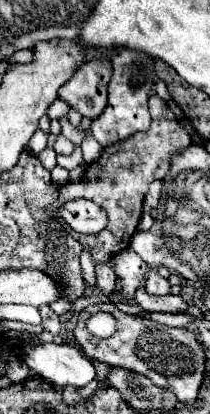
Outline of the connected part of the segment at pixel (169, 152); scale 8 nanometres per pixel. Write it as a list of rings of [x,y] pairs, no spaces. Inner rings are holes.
[[[157,94],[149,98],[149,112],[153,120],[147,132],[137,134],[135,138],[127,138],[127,142],[103,148],[99,160],[87,166],[83,180],[79,184],[65,184],[59,190],[57,198],[59,206],[65,204],[67,200],[83,196],[99,204],[109,216],[109,224],[101,234],[87,234],[83,238],[77,238],[83,246],[91,248],[93,262],[105,262],[107,258],[129,246],[129,240],[135,234],[143,214],[143,198],[145,192],[149,190],[149,184],[157,178],[165,178],[171,168],[171,156],[183,152],[191,144],[189,132],[181,126],[181,122],[177,122],[175,114],[169,110],[167,104],[161,102]]]

